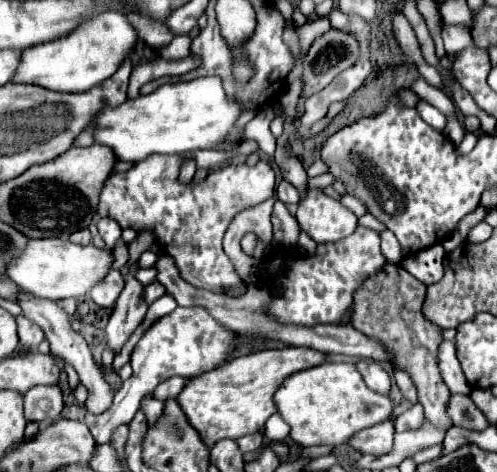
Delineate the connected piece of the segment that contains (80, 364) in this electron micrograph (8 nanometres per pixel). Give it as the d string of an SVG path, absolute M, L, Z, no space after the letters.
M20 290L20 292L22 292L22 300L18 300L18 304L22 306L24 316L30 318L32 322L36 322L36 324L44 330L46 340L50 342L50 352L52 352L54 356L62 358L66 364L70 364L70 366L78 372L80 382L88 388L88 402L86 402L86 404L88 404L88 410L90 410L92 414L102 414L102 412L110 406L114 394L112 394L108 382L104 380L100 368L96 366L96 362L94 362L94 358L92 358L92 352L90 352L86 340L84 340L78 332L72 330L66 312L64 312L54 300L42 300L42 298L38 298L38 296L30 296L30 294L24 292L24 290Z

